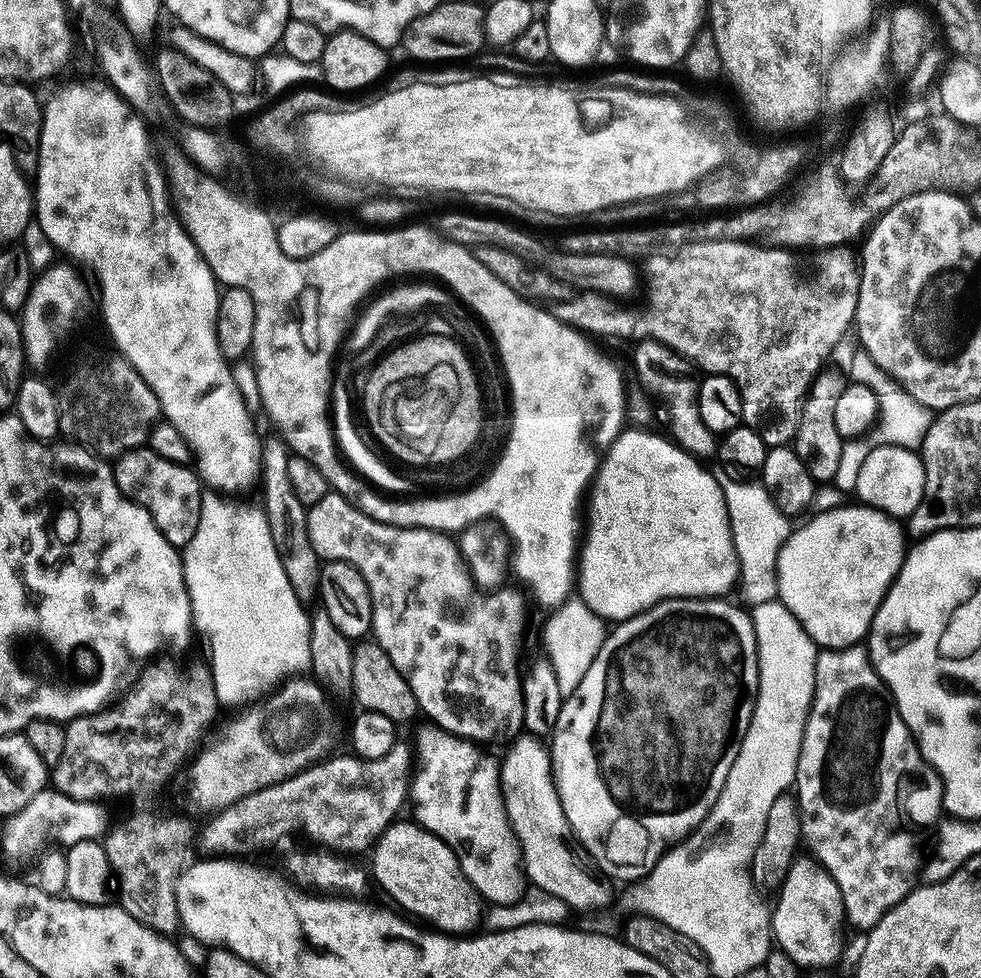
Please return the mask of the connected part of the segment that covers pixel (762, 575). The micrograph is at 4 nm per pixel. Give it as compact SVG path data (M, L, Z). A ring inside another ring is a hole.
M719 467L715 469L714 475L720 484L720 489L724 491L732 541L740 563L739 591L744 591L749 605L775 600L778 596L776 591L778 554L788 540L789 517L785 516L782 510L778 510L778 506L774 506L763 484L747 480L732 480L730 474L726 474L726 470Z

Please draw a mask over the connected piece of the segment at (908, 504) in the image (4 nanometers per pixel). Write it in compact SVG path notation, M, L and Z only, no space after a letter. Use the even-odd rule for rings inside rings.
M887 442L873 445L858 470L855 495L867 507L884 511L895 519L911 516L924 493L925 474L923 460L913 449L898 447Z

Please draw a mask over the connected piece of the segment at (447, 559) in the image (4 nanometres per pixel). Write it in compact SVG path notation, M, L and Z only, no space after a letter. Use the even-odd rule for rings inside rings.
M331 490L326 494L326 498L322 498L322 502L308 508L308 533L316 555L320 557L321 561L341 560L354 566L354 570L358 570L358 574L362 574L372 599L371 635L374 637L374 642L378 646L382 646L382 650L386 650L386 658L390 658L390 662L394 662L394 666L398 666L398 674L402 674L402 678L406 678L410 690L414 690L417 709L423 715L425 712L432 719L431 723L435 727L442 728L454 736L460 736L463 740L473 742L496 740L503 732L516 734L521 731L524 723L524 703L520 694L522 672L521 669L516 669L516 650L520 644L520 604L518 601L511 600L506 593L500 592L501 590L493 591L491 594L481 594L467 572L459 547L453 541L451 544L448 541L451 539L447 535L441 532L431 532L428 528L399 528L383 524L362 514L362 510L358 510L349 500Z

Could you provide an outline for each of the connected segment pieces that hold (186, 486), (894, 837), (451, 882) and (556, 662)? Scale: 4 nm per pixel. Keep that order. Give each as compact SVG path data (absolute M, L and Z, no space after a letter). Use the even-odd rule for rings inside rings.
M147 446L115 457L114 471L118 490L122 490L124 497L142 506L142 510L154 518L154 526L162 530L162 538L166 538L166 542L183 550L190 538L194 538L194 530L198 530L198 518L202 514L205 489L199 475L188 464L169 462Z
M863 643L855 644L849 648L826 648L823 649L816 657L816 685L814 686L814 694L812 695L812 709L808 712L808 721L804 727L804 737L802 738L802 746L800 747L799 764L796 767L796 783L794 785L794 800L798 805L798 811L803 817L802 820L802 836L805 841L812 843L811 851L814 853L815 859L819 860L824 865L826 871L834 878L834 882L838 882L838 890L844 899L844 910L846 913L846 920L849 925L853 924L856 928L864 928L863 930L870 930L876 925L878 921L885 916L893 906L900 901L905 894L912 891L914 885L918 880L918 873L922 868L922 856L920 860L920 839L924 836L924 828L931 829L933 825L941 819L942 816L942 801L944 798L944 786L940 782L940 776L937 772L925 762L924 757L920 755L920 748L916 745L915 739L911 732L909 732L906 722L902 722L902 718L898 714L896 705L892 703L891 696L888 695L888 688L884 685L884 680L877 674L876 668L872 664L871 658L868 656L868 649Z
M393 822L389 824L386 831L380 835L380 839L374 845L372 856L371 875L376 875L376 880L405 908L424 920L429 920L433 929L445 934L468 934L480 920L480 904L482 897L477 885L469 877L464 875L460 865L460 857L457 849L448 844L440 836L436 836L429 828L425 828L419 822L412 824L400 824Z
M569 598L553 609L544 624L544 648L546 659L554 670L554 678L558 678L558 694L561 698L574 694L578 690L578 682L586 678L586 670L590 670L590 662L598 658L598 650L602 650L602 642L610 631L606 621L594 614L590 606L579 598Z

